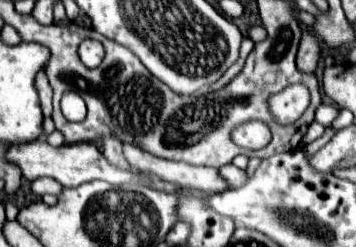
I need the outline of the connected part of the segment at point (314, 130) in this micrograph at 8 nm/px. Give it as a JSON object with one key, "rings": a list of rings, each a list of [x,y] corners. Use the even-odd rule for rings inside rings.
{"rings":[[[313,121],[313,125],[309,125],[309,129],[307,129],[307,137],[303,137],[303,139],[301,139],[301,145],[305,145],[305,143],[311,143],[311,141],[319,139],[319,137],[323,135],[323,131],[325,131],[325,127],[323,127],[321,123]]]}

